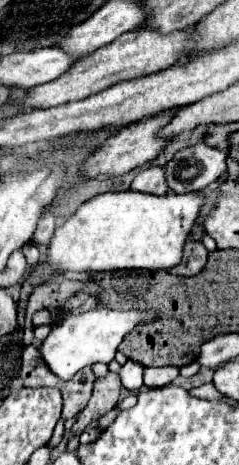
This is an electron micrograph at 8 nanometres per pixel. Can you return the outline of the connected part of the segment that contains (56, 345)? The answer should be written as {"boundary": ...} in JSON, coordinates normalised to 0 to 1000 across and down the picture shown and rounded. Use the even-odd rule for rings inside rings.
{"boundary":[[[402,658],[343,675],[285,675],[251,697],[218,705],[201,727],[176,735],[167,757],[201,791],[243,813],[293,817],[351,787],[385,787],[402,778],[469,778],[510,727],[577,697],[636,697],[636,688],[661,688],[653,667],[460,667]]]}

